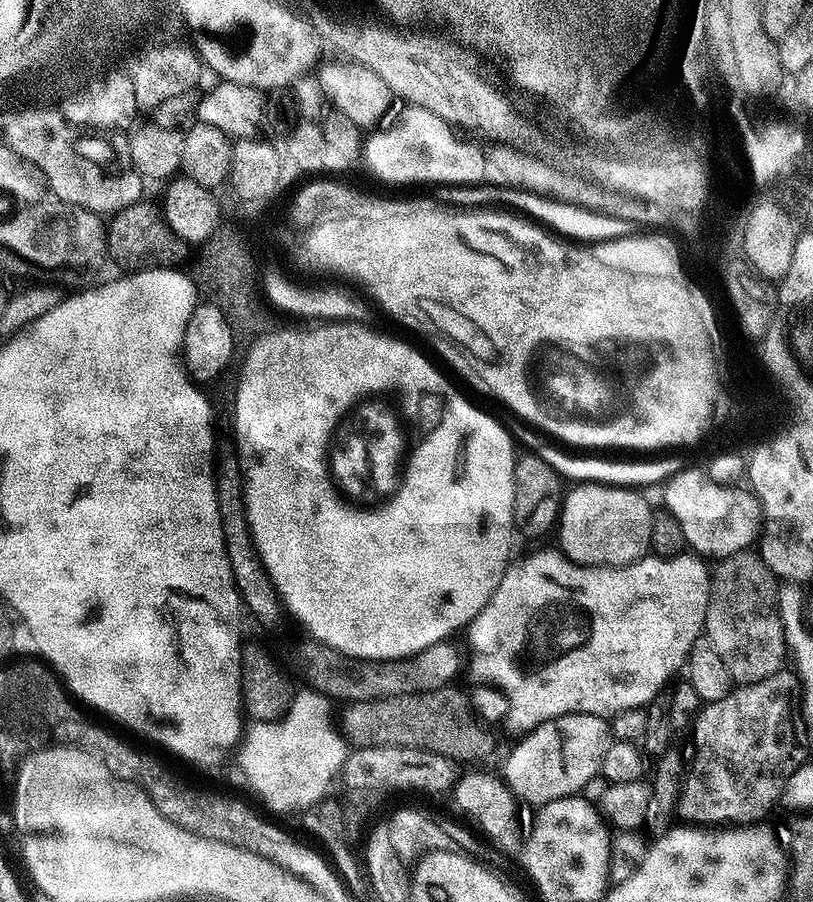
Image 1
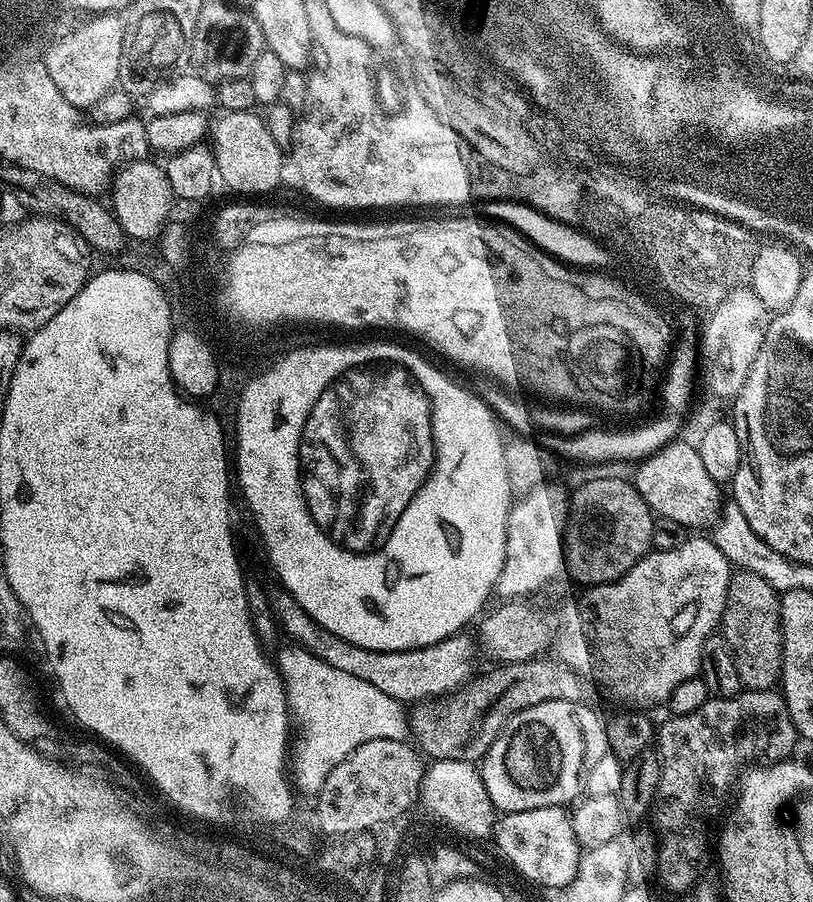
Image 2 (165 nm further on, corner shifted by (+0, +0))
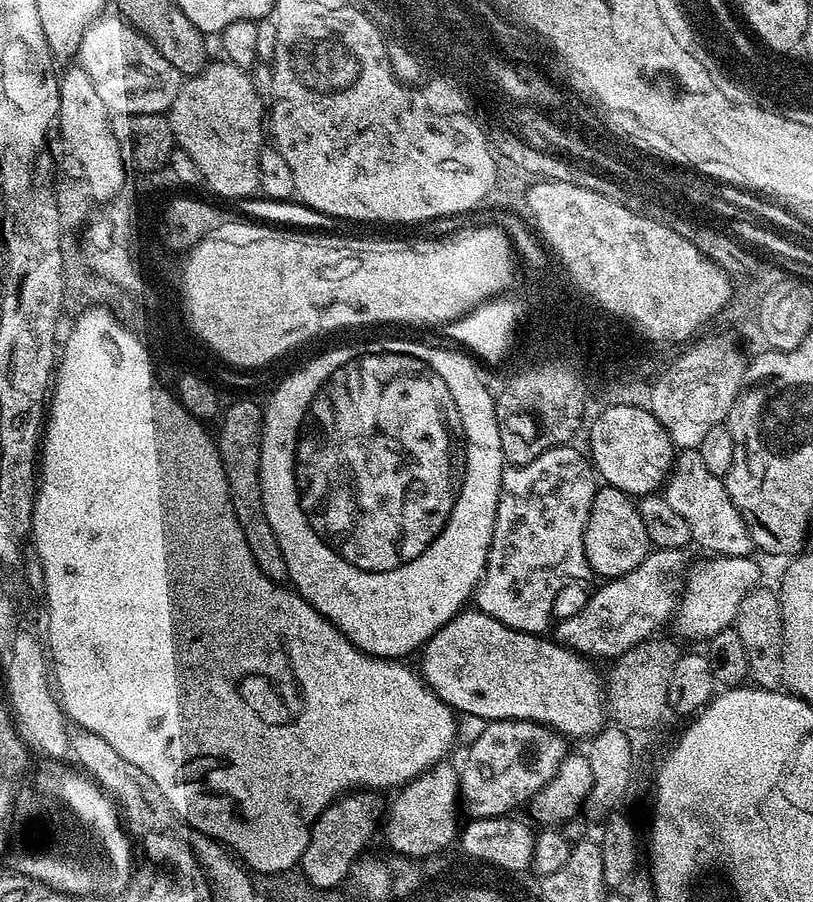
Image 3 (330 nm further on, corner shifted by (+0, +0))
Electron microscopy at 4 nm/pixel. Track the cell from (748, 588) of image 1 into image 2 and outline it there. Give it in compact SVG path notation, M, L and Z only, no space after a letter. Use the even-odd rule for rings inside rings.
M743 570L733 571L728 589L724 612L720 615L718 625L724 641L734 654L734 662L738 666L741 685L753 692L766 692L775 689L782 680L782 665L784 662L784 634L780 630L780 597L781 593L766 582L766 578L758 578L758 574Z

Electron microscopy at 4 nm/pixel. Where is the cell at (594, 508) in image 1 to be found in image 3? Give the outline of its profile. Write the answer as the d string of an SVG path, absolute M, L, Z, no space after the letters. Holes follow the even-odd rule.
M597 487L590 518L586 522L584 549L588 564L597 577L615 578L635 570L650 551L646 526L637 501L617 488Z

